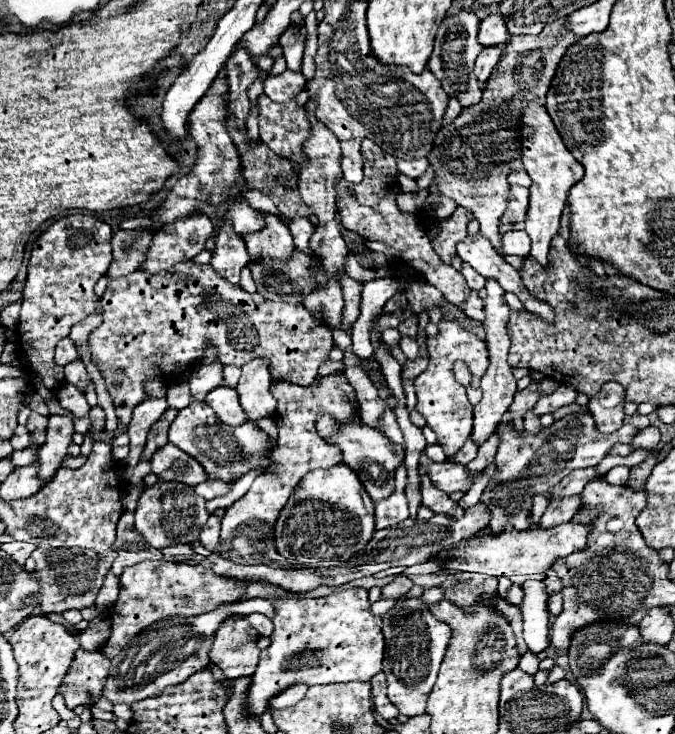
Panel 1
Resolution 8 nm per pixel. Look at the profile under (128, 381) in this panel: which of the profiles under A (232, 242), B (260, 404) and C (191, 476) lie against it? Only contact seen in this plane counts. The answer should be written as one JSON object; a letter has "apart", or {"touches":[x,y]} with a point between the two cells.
{"A":{"touches":[221,275]},"B":{"touches":[263,358]},"C":"apart"}

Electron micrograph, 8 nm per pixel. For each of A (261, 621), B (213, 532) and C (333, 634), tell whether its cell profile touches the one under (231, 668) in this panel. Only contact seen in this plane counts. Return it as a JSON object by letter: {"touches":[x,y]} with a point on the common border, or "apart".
{"A":{"touches":[251,625]},"B":"apart","C":{"touches":[257,664]}}

